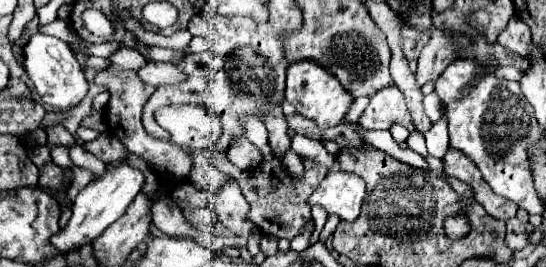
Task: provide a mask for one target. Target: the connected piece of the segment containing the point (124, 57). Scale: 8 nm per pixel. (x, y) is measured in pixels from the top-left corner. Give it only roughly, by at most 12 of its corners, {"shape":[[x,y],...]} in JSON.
{"shape":[[120,49],[96,83],[110,91],[108,131],[158,173],[184,181],[192,159],[150,137],[142,107],[156,87],[136,69],[138,49]]}

